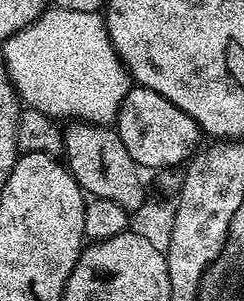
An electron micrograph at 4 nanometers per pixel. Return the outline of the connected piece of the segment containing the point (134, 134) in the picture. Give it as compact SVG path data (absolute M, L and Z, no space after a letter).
M136 85L130 86L127 97L121 103L115 129L123 145L127 145L127 153L131 153L142 169L180 168L186 161L192 160L198 150L197 142L203 139L201 128L194 119L187 117L187 113L183 113L183 109L171 105L167 97Z

